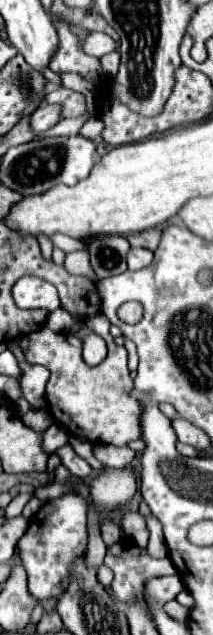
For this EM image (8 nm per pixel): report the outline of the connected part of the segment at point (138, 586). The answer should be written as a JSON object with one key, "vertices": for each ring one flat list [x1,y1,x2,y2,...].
{"vertices":[[121,540,107,548,105,564,115,572,113,594,121,602,131,602,143,592,143,584,151,576,167,576,177,573,169,558,155,560,139,546,129,544,131,540]]}

